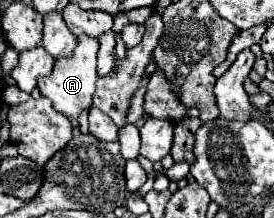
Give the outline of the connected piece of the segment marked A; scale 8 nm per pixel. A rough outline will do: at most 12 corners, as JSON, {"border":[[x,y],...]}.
{"border":[[78,36],[38,80],[42,96],[68,118],[92,106],[98,40]]}

